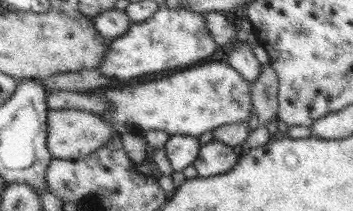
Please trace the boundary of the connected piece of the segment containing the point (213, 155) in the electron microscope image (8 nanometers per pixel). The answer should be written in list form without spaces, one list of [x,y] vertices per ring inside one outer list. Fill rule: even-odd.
[[[212,140],[201,145],[198,159],[193,166],[198,171],[199,178],[207,178],[227,174],[236,165],[238,158],[233,147]]]

